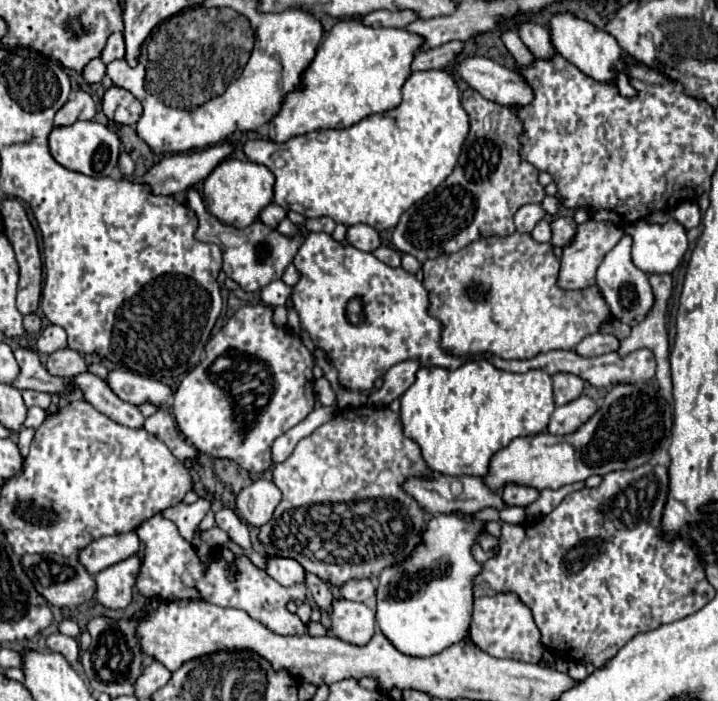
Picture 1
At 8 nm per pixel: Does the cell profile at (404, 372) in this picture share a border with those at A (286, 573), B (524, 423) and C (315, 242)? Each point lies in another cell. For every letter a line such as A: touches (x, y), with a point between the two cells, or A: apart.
A: apart
B: touches (411, 384)
C: touches (403, 361)

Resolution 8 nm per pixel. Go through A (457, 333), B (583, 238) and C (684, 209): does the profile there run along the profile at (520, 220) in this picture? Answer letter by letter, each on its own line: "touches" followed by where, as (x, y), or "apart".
A: touches (523, 233)
B: apart
C: apart

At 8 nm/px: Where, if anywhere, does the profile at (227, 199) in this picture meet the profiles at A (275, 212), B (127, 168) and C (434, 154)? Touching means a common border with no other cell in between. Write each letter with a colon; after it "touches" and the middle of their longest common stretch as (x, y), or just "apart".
A: touches (263, 208)
B: apart
C: touches (269, 171)

